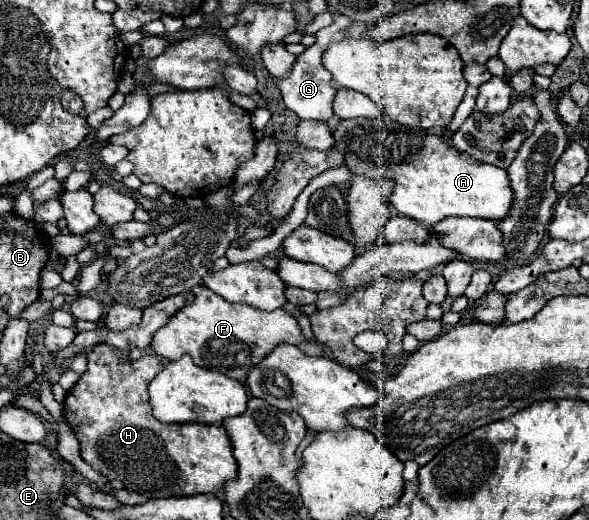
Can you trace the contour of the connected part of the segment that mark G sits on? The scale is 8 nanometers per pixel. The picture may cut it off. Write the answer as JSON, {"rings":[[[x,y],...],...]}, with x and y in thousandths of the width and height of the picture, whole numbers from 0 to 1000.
{"rings":[[[559,48],[552,56],[545,56],[535,71],[535,87],[521,90],[514,106],[504,110],[491,148],[484,148],[474,163],[477,183],[480,183],[480,198],[487,202],[491,213],[497,213],[508,229],[528,229],[528,233],[548,233],[548,237],[562,237],[569,233],[569,217],[562,210],[565,202],[565,183],[569,183],[569,167],[562,160],[562,140],[545,125],[545,106],[552,98],[552,90],[562,83],[562,67],[569,63],[569,56]]]}

